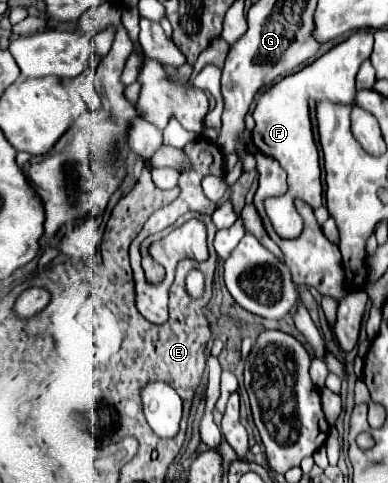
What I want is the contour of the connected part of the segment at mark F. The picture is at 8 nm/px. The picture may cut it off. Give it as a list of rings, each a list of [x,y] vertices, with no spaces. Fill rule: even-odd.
[[[358,30],[344,42],[336,44],[332,50],[322,54],[312,64],[304,66],[302,70],[282,78],[278,84],[270,86],[256,102],[256,108],[252,112],[256,126],[252,130],[252,142],[254,146],[280,162],[280,166],[290,176],[290,187],[286,194],[279,197],[271,197],[265,200],[266,214],[274,226],[274,230],[282,238],[296,238],[302,232],[302,218],[294,208],[294,198],[302,198],[312,208],[322,205],[323,188],[320,184],[320,156],[312,134],[312,122],[310,122],[310,102],[330,100],[334,104],[352,104],[356,96],[356,74],[360,64],[370,58],[372,54],[372,32]]]

